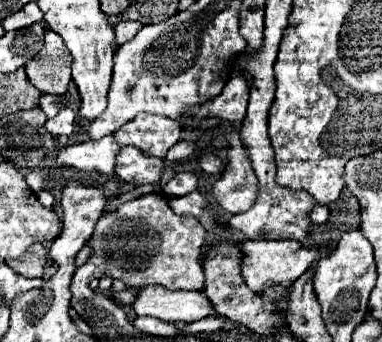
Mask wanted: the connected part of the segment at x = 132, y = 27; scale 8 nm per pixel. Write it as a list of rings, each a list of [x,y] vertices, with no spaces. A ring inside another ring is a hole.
[[[121,20],[121,22],[115,26],[115,44],[121,46],[123,42],[131,40],[131,38],[139,32],[141,26],[143,26],[143,24],[139,24],[139,22],[135,22],[135,20]]]

